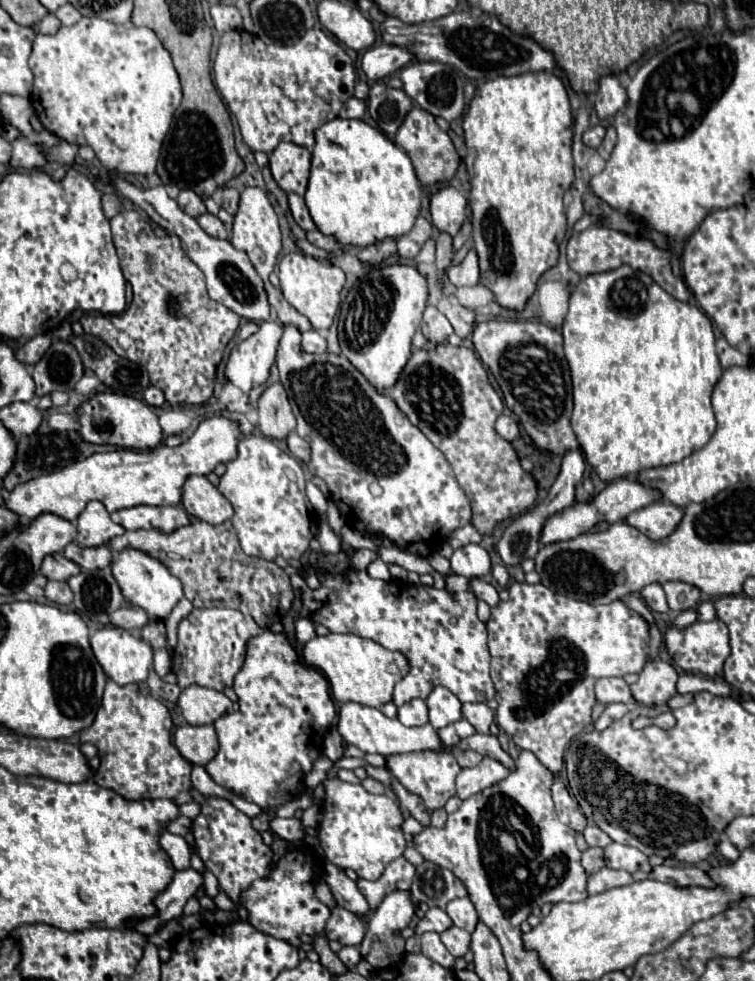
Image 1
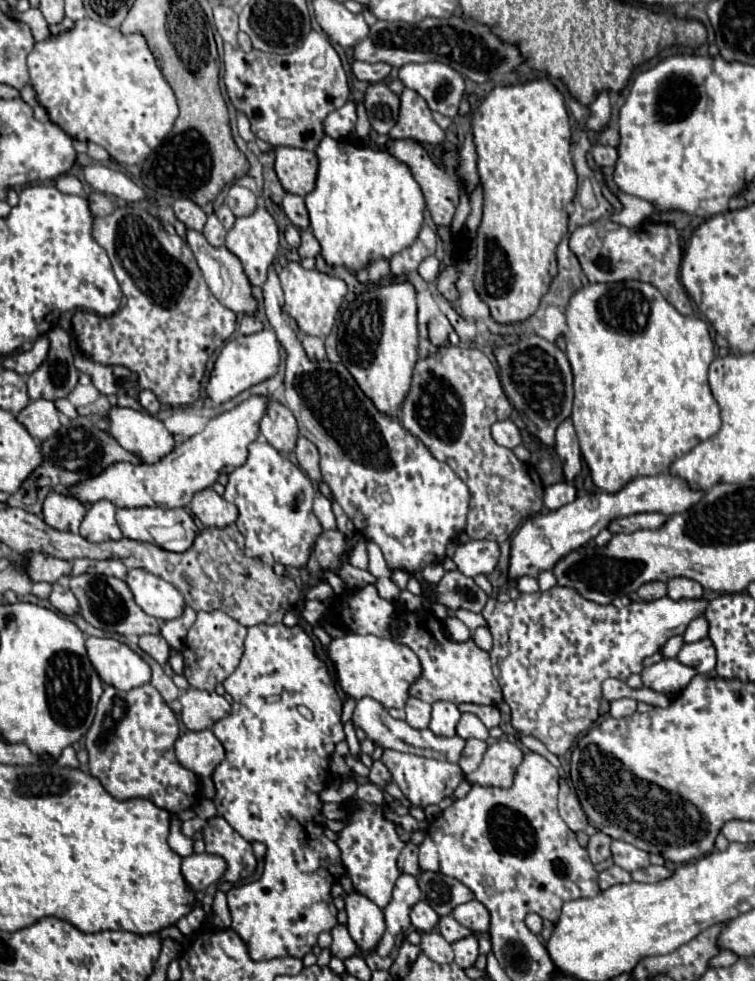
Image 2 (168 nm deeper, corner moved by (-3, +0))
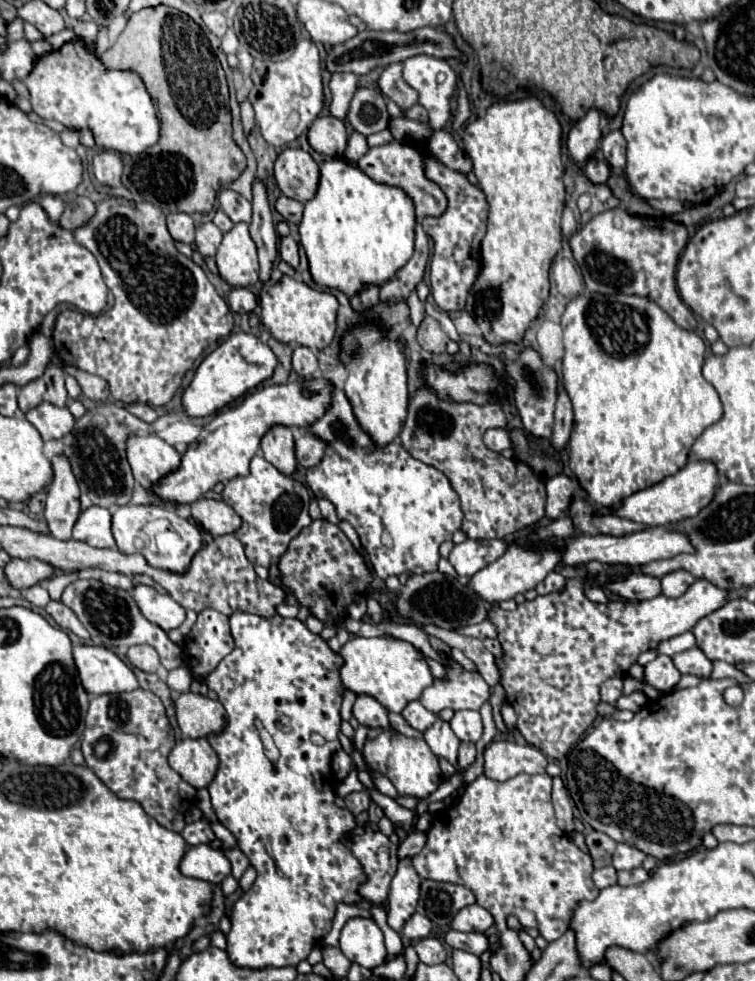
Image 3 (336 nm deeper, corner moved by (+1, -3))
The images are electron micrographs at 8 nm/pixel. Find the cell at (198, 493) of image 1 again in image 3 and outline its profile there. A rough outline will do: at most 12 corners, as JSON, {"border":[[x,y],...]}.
{"border":[[200,498],[192,518],[212,536],[234,534],[242,524],[232,506]]}

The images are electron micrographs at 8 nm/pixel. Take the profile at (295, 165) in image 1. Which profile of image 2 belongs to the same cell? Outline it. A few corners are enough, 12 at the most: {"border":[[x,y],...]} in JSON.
{"border":[[276,149],[276,175],[294,195],[314,189],[316,153]]}

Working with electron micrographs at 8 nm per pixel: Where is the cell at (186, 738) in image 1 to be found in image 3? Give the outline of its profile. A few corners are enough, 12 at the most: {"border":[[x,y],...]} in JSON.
{"border":[[186,738],[168,764],[190,786],[206,788],[218,756],[206,738]]}

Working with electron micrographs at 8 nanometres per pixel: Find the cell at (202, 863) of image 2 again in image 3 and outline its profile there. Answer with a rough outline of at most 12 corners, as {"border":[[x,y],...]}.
{"border":[[188,848],[184,876],[220,884],[230,860],[218,848]]}

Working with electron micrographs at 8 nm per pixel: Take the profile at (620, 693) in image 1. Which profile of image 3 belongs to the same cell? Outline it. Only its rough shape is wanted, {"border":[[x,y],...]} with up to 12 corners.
{"border":[[608,678],[600,686],[602,702],[616,704],[622,696],[622,678]]}

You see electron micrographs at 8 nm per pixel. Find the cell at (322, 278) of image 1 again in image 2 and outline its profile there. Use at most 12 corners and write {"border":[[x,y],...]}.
{"border":[[290,261],[284,309],[306,335],[326,337],[346,283]]}

